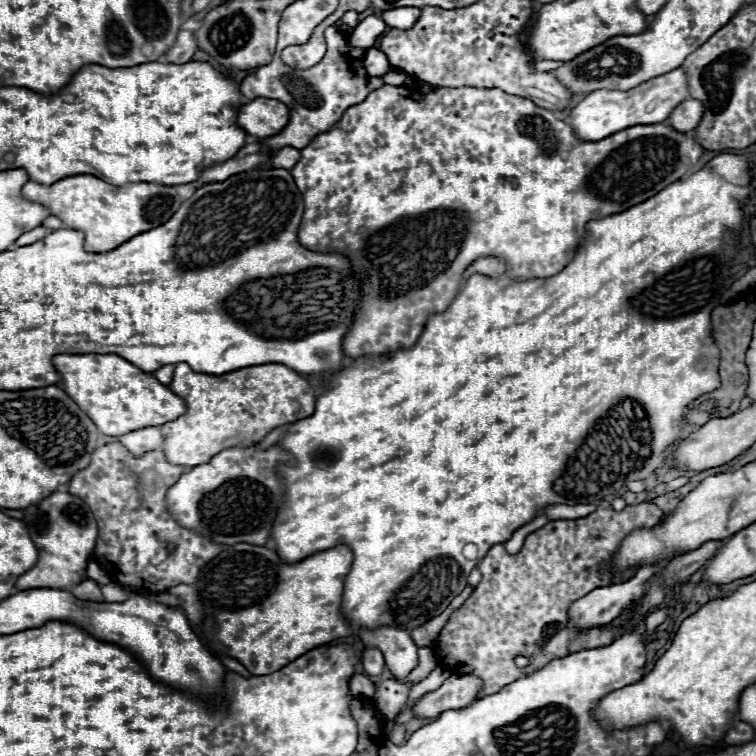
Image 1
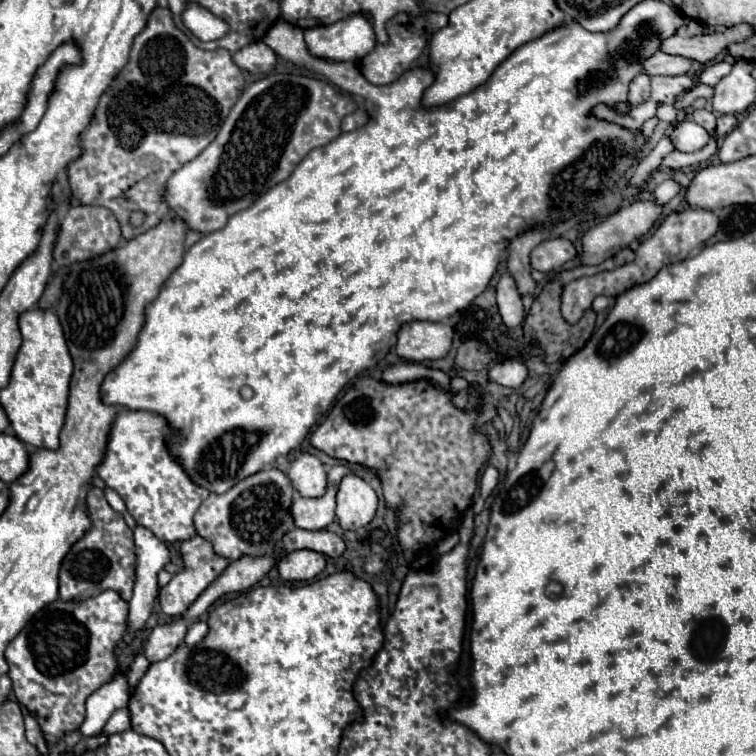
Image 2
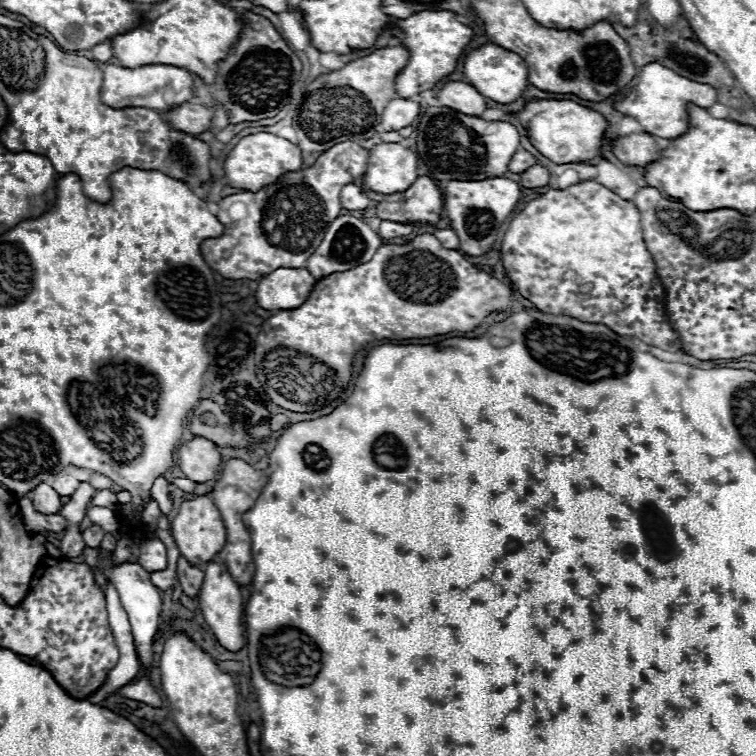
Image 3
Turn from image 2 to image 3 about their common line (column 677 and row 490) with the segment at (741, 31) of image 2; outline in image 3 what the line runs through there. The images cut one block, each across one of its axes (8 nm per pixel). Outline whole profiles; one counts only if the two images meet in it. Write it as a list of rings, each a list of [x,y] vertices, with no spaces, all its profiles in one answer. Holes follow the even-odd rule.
[[[40,484],[32,492],[30,498],[32,498],[32,504],[34,504],[36,512],[40,512],[40,514],[58,514],[60,508],[62,508],[58,492],[48,484]]]

